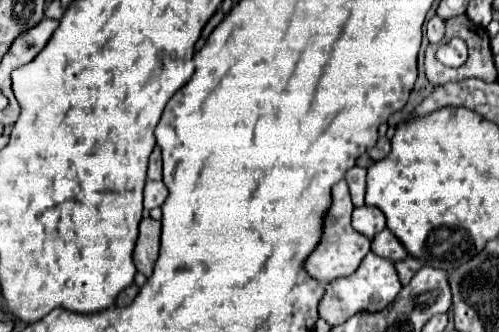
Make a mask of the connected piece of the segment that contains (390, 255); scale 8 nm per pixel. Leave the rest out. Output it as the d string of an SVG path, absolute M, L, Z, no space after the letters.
M388 228L382 230L378 236L374 236L374 240L372 240L372 252L378 254L378 256L382 256L382 258L388 258L392 262L404 260L408 256L408 252L400 244L400 240Z

